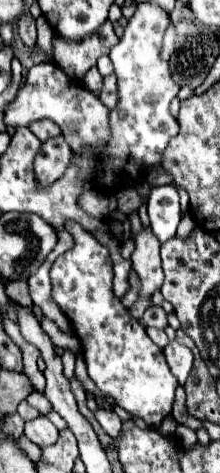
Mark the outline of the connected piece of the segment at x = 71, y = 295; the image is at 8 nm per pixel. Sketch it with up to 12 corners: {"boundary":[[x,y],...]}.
{"boundary":[[76,222],[50,270],[88,376],[158,428],[178,380]]}

